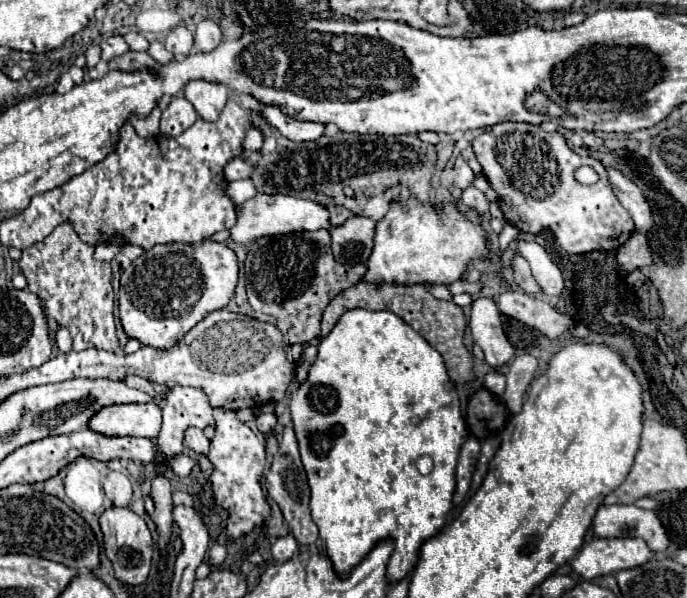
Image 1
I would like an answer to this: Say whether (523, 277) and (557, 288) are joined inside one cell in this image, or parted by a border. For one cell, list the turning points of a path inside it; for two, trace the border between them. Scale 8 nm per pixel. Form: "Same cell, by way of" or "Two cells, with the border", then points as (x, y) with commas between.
Two cells, with the border (519, 256), (525, 258), (525, 260), (527, 260), (527, 262), (529, 263), (534, 279), (539, 283), (539, 286), (541, 286), (542, 288), (543, 296)

